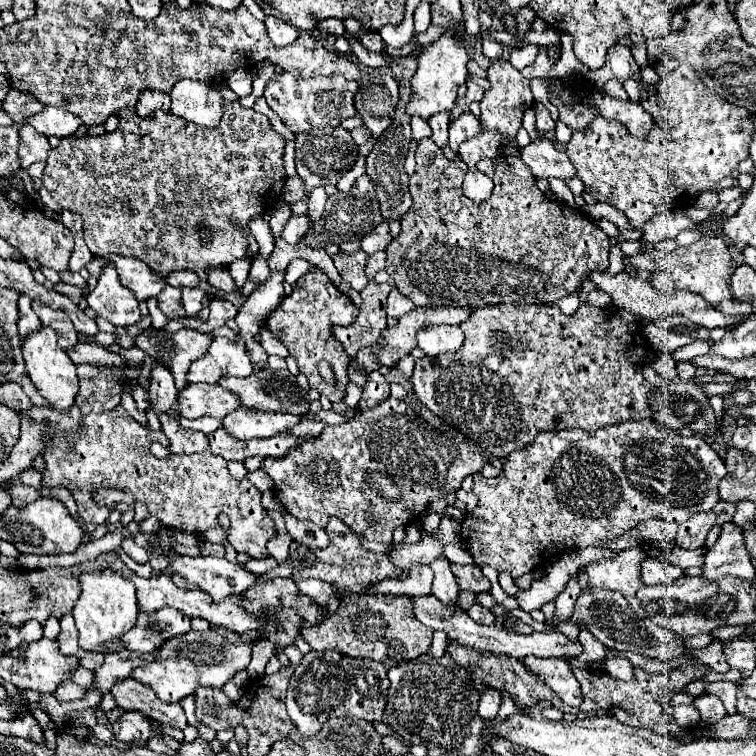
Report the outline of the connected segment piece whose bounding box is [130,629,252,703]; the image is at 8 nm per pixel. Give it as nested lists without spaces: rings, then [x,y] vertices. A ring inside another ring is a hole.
[[[192,629],[186,635],[166,641],[166,645],[160,647],[160,657],[152,663],[146,663],[146,667],[134,669],[130,677],[148,685],[162,701],[178,703],[180,699],[192,695],[198,687],[224,687],[230,677],[248,667],[250,653],[252,643],[230,643],[214,629],[202,633]]]

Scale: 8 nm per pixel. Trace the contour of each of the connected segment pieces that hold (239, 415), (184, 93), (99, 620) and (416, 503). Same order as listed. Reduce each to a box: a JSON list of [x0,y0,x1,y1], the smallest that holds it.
[[224,407,300,439],[172,79,224,127],[72,569,138,651],[262,397,492,543]]

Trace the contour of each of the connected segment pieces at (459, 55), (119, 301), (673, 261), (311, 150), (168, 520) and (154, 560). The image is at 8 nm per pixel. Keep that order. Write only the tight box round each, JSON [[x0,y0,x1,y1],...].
[[406,27,468,121],[86,265,142,327],[670,237,750,315],[296,127,358,191],[42,405,274,559],[148,551,258,601]]

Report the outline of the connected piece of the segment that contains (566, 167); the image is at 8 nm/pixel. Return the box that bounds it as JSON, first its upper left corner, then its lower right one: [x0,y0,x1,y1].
[520,139,576,181]

